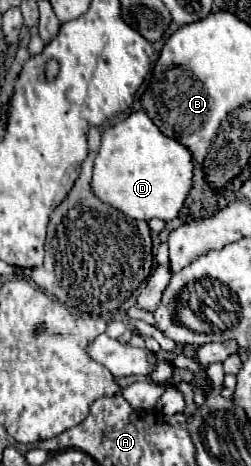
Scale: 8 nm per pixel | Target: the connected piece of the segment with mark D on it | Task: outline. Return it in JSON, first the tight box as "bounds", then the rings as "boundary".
{"bounds":[92,110,194,222],"boundary":[[[144,110],[132,112],[124,122],[102,132],[102,144],[92,170],[92,194],[134,220],[160,218],[170,222],[178,216],[192,186],[194,160],[182,144],[158,132]]]}

